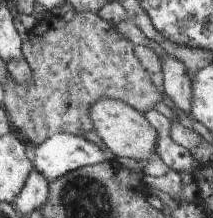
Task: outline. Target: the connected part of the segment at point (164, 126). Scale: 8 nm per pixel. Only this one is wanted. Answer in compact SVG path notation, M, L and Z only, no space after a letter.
M148 109L143 115L147 121L156 129L157 139L155 155L176 172L193 171L194 157L191 152L182 145L179 145L170 134L172 123L171 120L157 110Z

